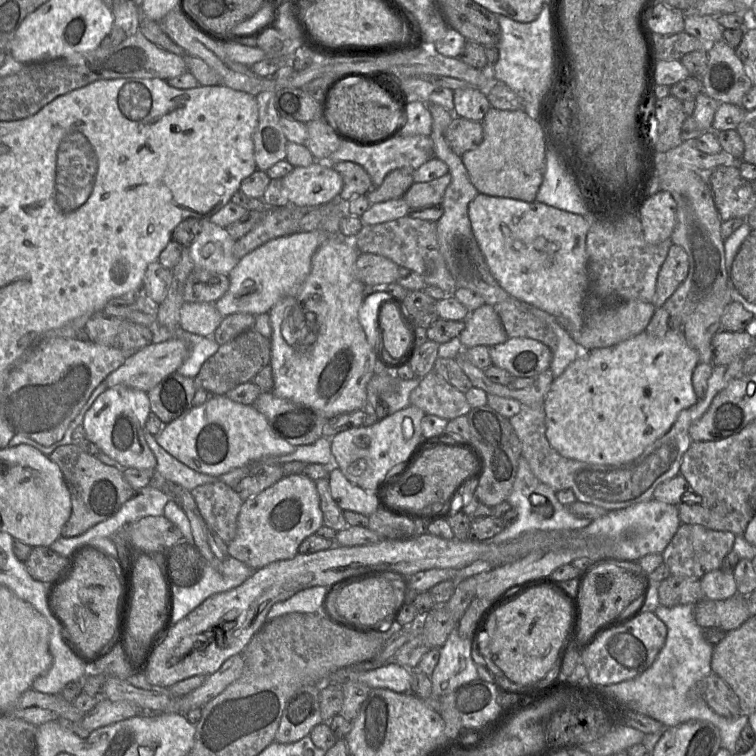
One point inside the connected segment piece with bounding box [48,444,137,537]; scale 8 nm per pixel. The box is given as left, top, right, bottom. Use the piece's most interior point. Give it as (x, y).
(97, 491)

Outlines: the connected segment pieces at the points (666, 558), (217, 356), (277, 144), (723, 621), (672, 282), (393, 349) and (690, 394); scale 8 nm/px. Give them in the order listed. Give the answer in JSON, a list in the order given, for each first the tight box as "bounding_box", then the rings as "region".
[{"bounding_box":[662,524,736,579],"region":[[[683,524],[679,526],[670,543],[662,553],[663,562],[669,567],[671,575],[700,579],[708,572],[721,568],[725,556],[733,550],[736,535],[728,531],[716,531],[696,524]]]},{"bounding_box":[194,330,271,395],"region":[[[247,330],[227,343],[219,346],[215,354],[210,356],[194,377],[197,389],[203,389],[214,395],[225,395],[236,386],[252,382],[255,375],[270,364],[271,343],[254,330]]]},{"bounding_box":[253,91,287,171],"region":[[[263,91],[256,97],[258,125],[253,136],[254,158],[257,168],[267,171],[275,163],[286,159],[287,139],[280,126],[275,107],[275,92]]]},{"bounding_box":[695,594,750,632],"region":[[[737,594],[725,600],[704,599],[696,604],[695,620],[703,629],[717,628],[730,632],[750,618],[747,596]]]},{"bounding_box":[652,244,689,307],"region":[[[673,244],[663,262],[656,282],[656,291],[652,304],[662,307],[668,298],[686,279],[689,271],[689,260],[685,250]]]},{"bounding_box":[378,304,415,359],"region":[[[393,304],[381,306],[378,319],[388,353],[399,359],[408,357],[415,344],[415,334],[399,307]]]},{"bounding_box":[543,329,700,466],"region":[[[669,329],[661,338],[650,336],[644,331],[614,346],[584,350],[580,357],[575,359],[559,377],[553,380],[545,396],[543,405],[548,442],[561,456],[589,464],[620,466],[637,459],[647,447],[671,429],[680,412],[698,402],[699,399],[692,385],[692,374],[698,363],[700,362],[697,352],[689,346],[681,332],[672,329]]]}]

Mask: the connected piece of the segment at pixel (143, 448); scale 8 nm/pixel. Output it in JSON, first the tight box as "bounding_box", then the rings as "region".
{"bounding_box":[82,385,157,472],"region":[[[117,385],[108,388],[96,399],[85,413],[82,426],[86,439],[96,444],[102,453],[117,461],[122,467],[155,472],[157,461],[144,437],[150,413],[148,393]]]}

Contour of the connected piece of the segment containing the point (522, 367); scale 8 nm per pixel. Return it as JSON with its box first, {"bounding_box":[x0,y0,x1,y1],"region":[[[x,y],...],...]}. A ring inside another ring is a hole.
{"bounding_box":[489,338,553,377],"region":[[[508,338],[489,349],[492,365],[516,377],[536,377],[550,368],[553,353],[548,346],[531,338]]]}

